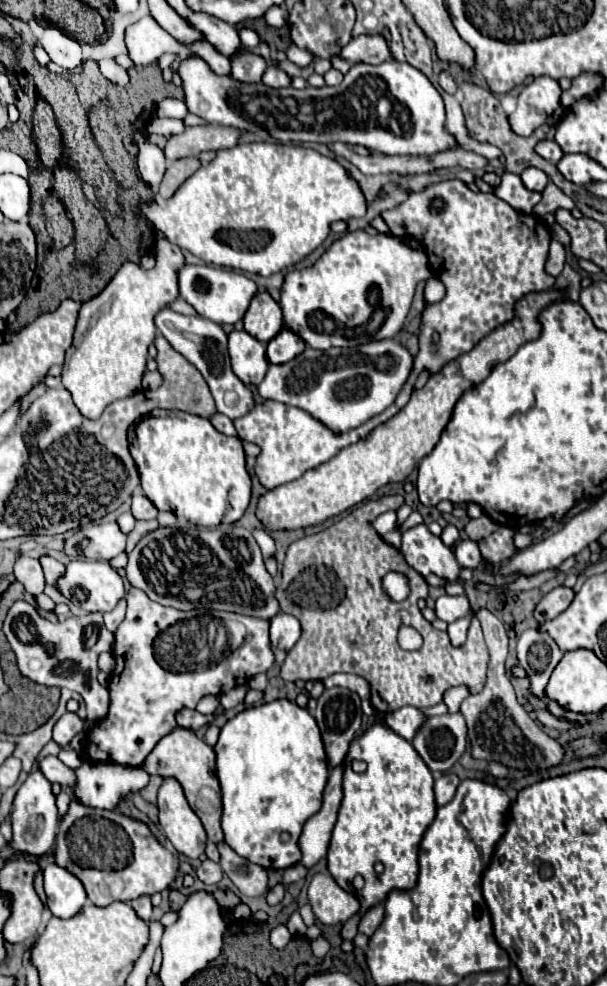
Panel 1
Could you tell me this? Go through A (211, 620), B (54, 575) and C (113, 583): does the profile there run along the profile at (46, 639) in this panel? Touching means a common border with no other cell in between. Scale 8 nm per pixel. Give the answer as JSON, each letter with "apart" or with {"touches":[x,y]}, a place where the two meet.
{"A":{"touches":[108,707]},"B":"apart","C":{"touches":[92,612]}}

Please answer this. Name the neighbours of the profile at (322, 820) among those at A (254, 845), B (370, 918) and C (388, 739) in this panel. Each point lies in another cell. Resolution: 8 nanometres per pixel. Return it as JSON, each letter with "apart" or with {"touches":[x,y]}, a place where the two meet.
{"A":{"touches":[311,816]},"B":"apart","C":{"touches":[337,810]}}

